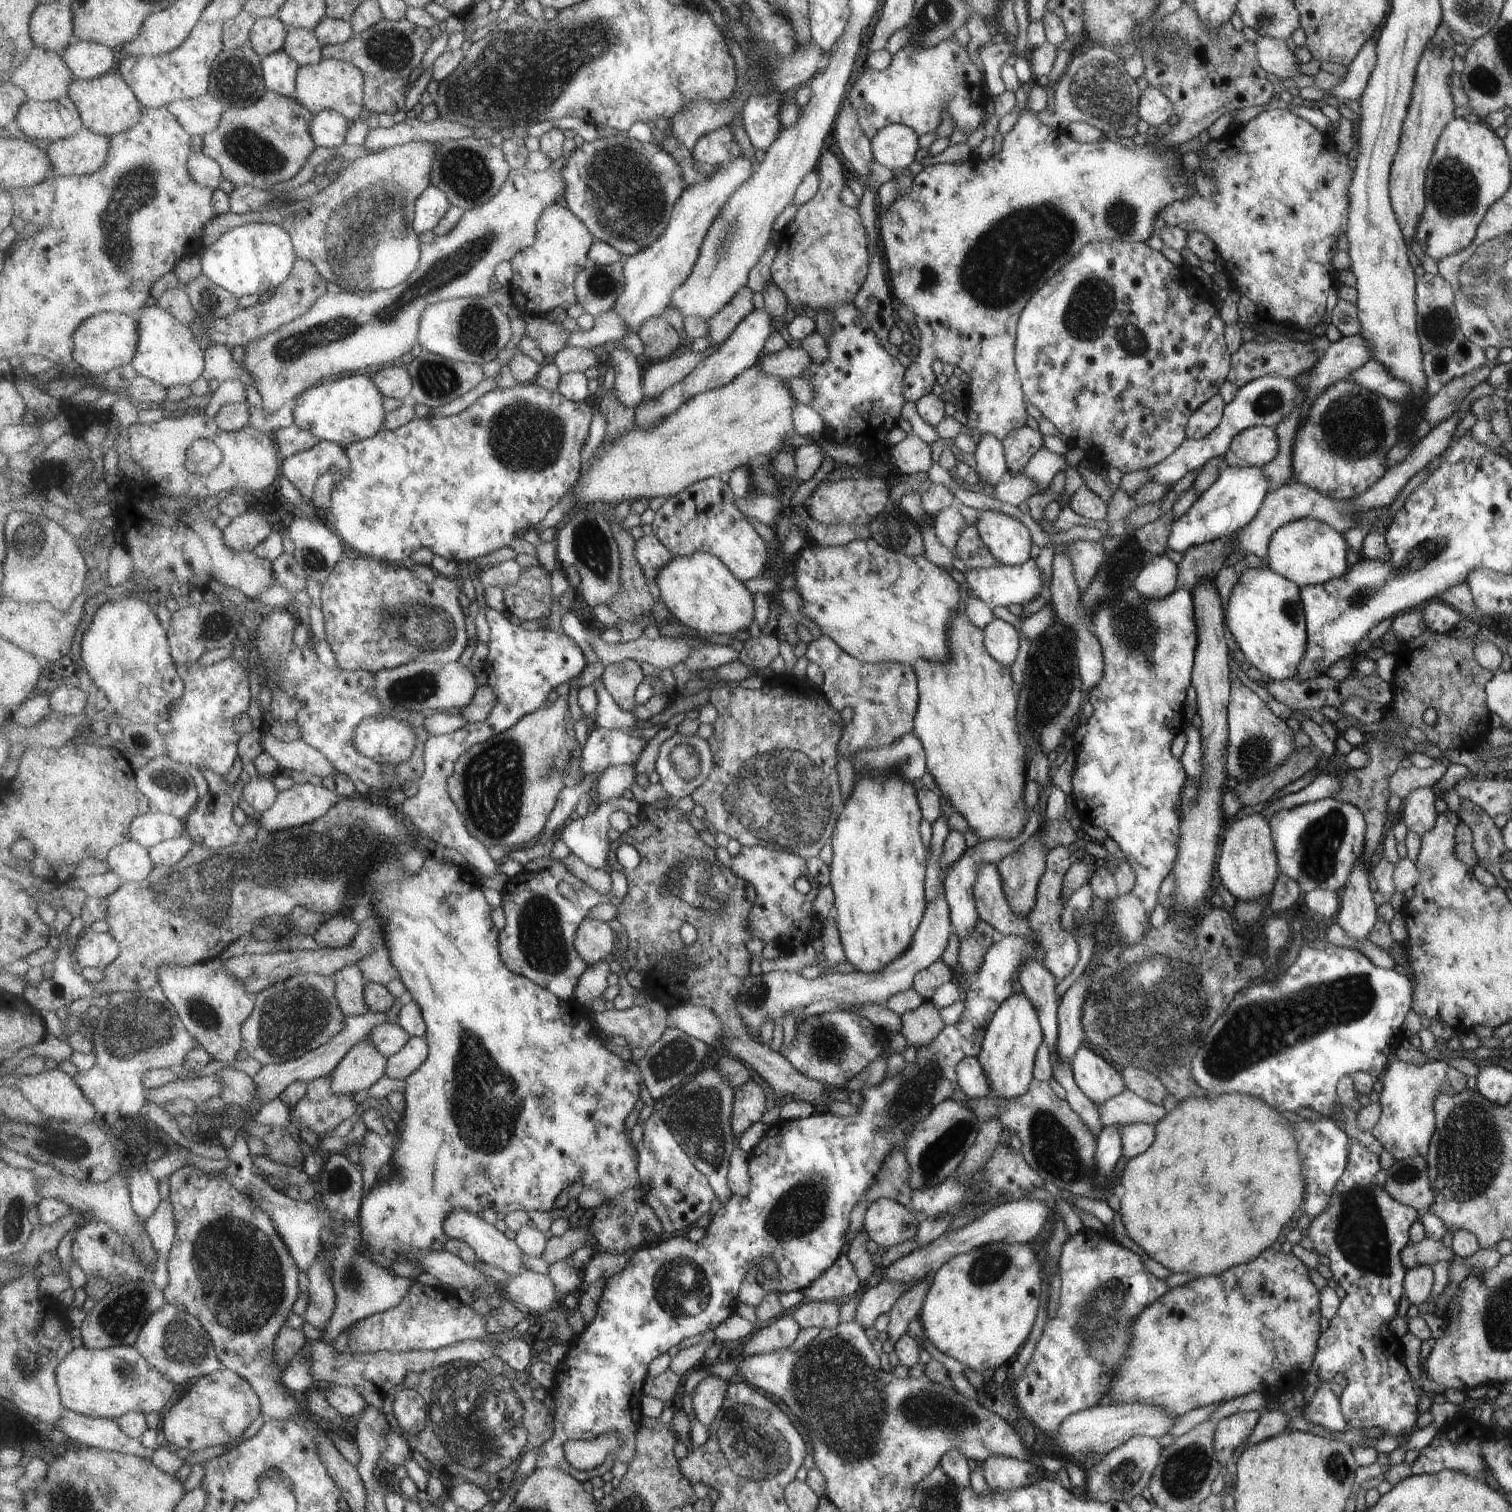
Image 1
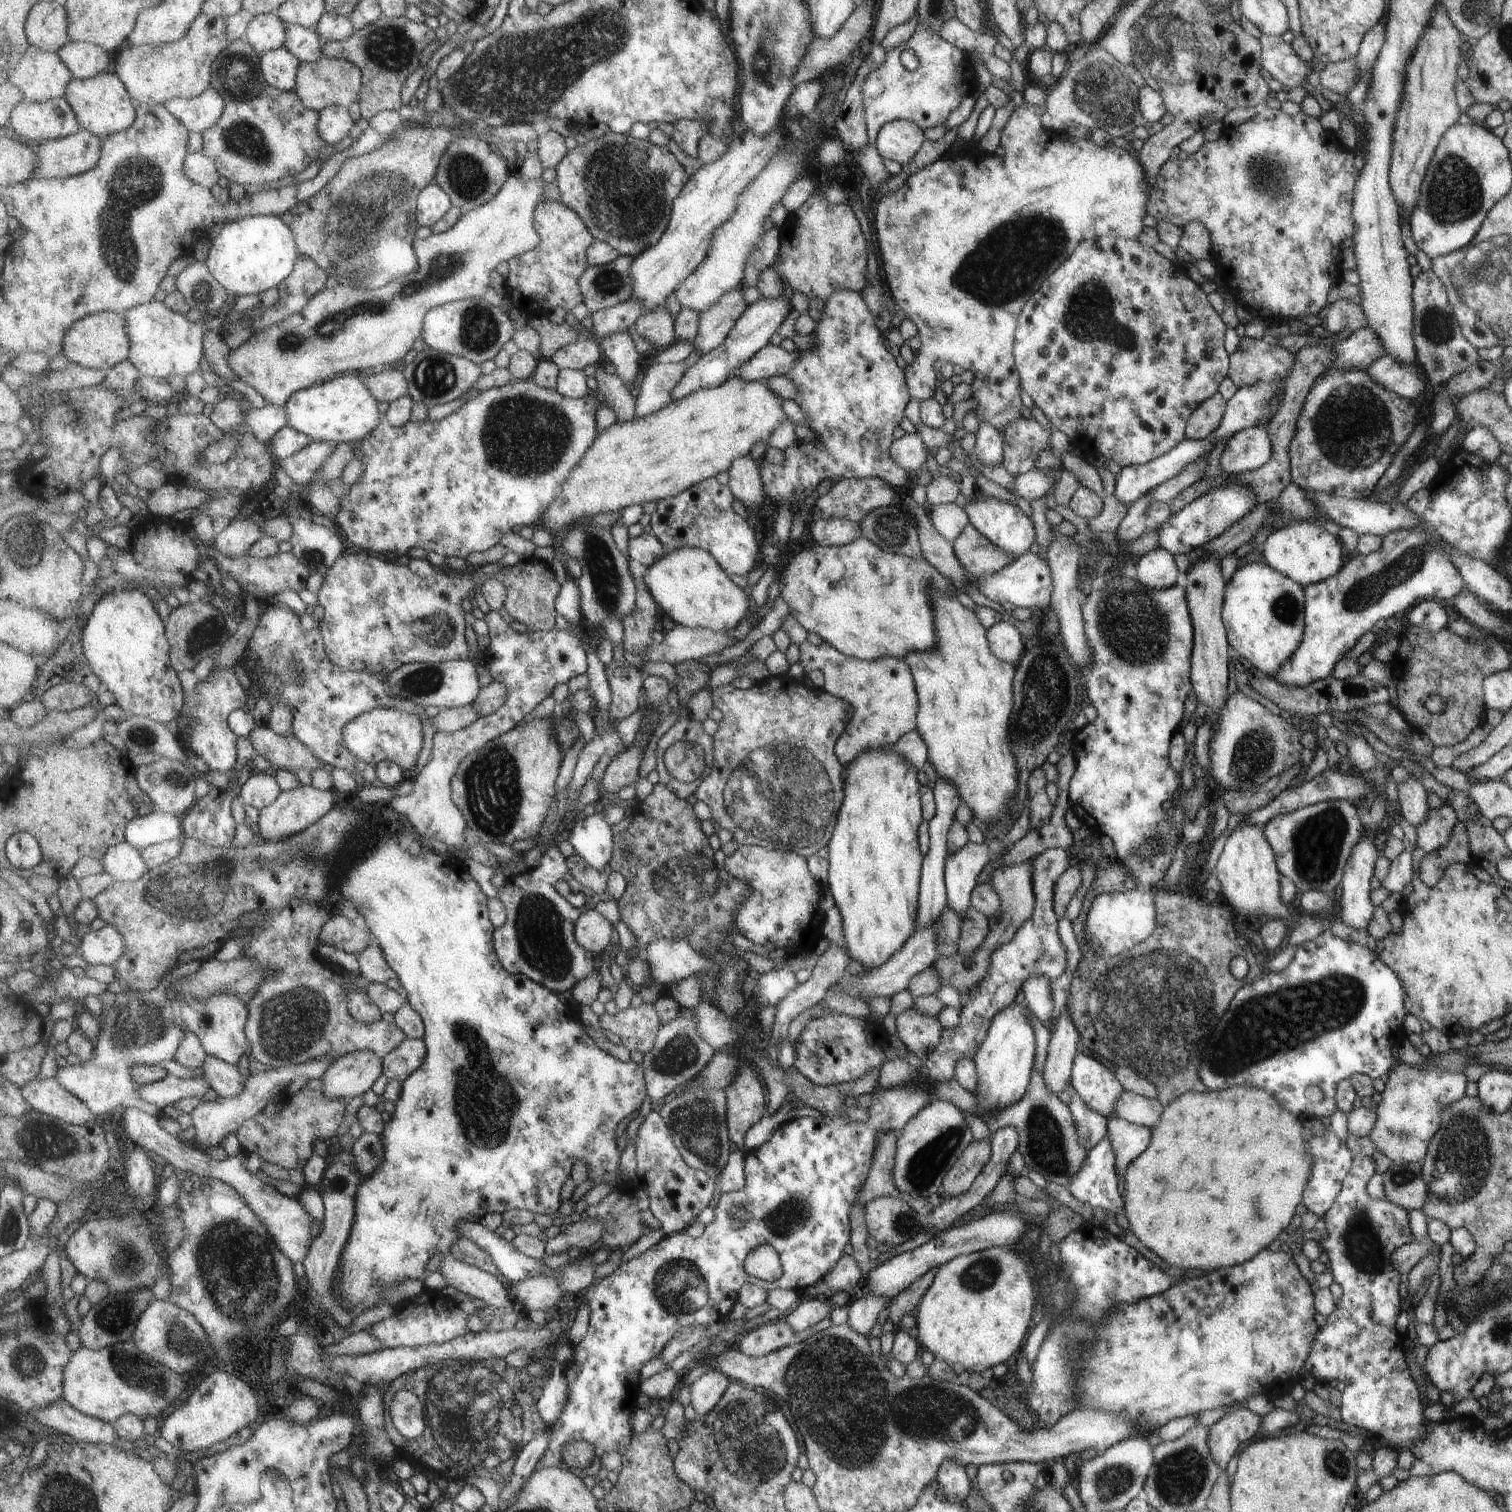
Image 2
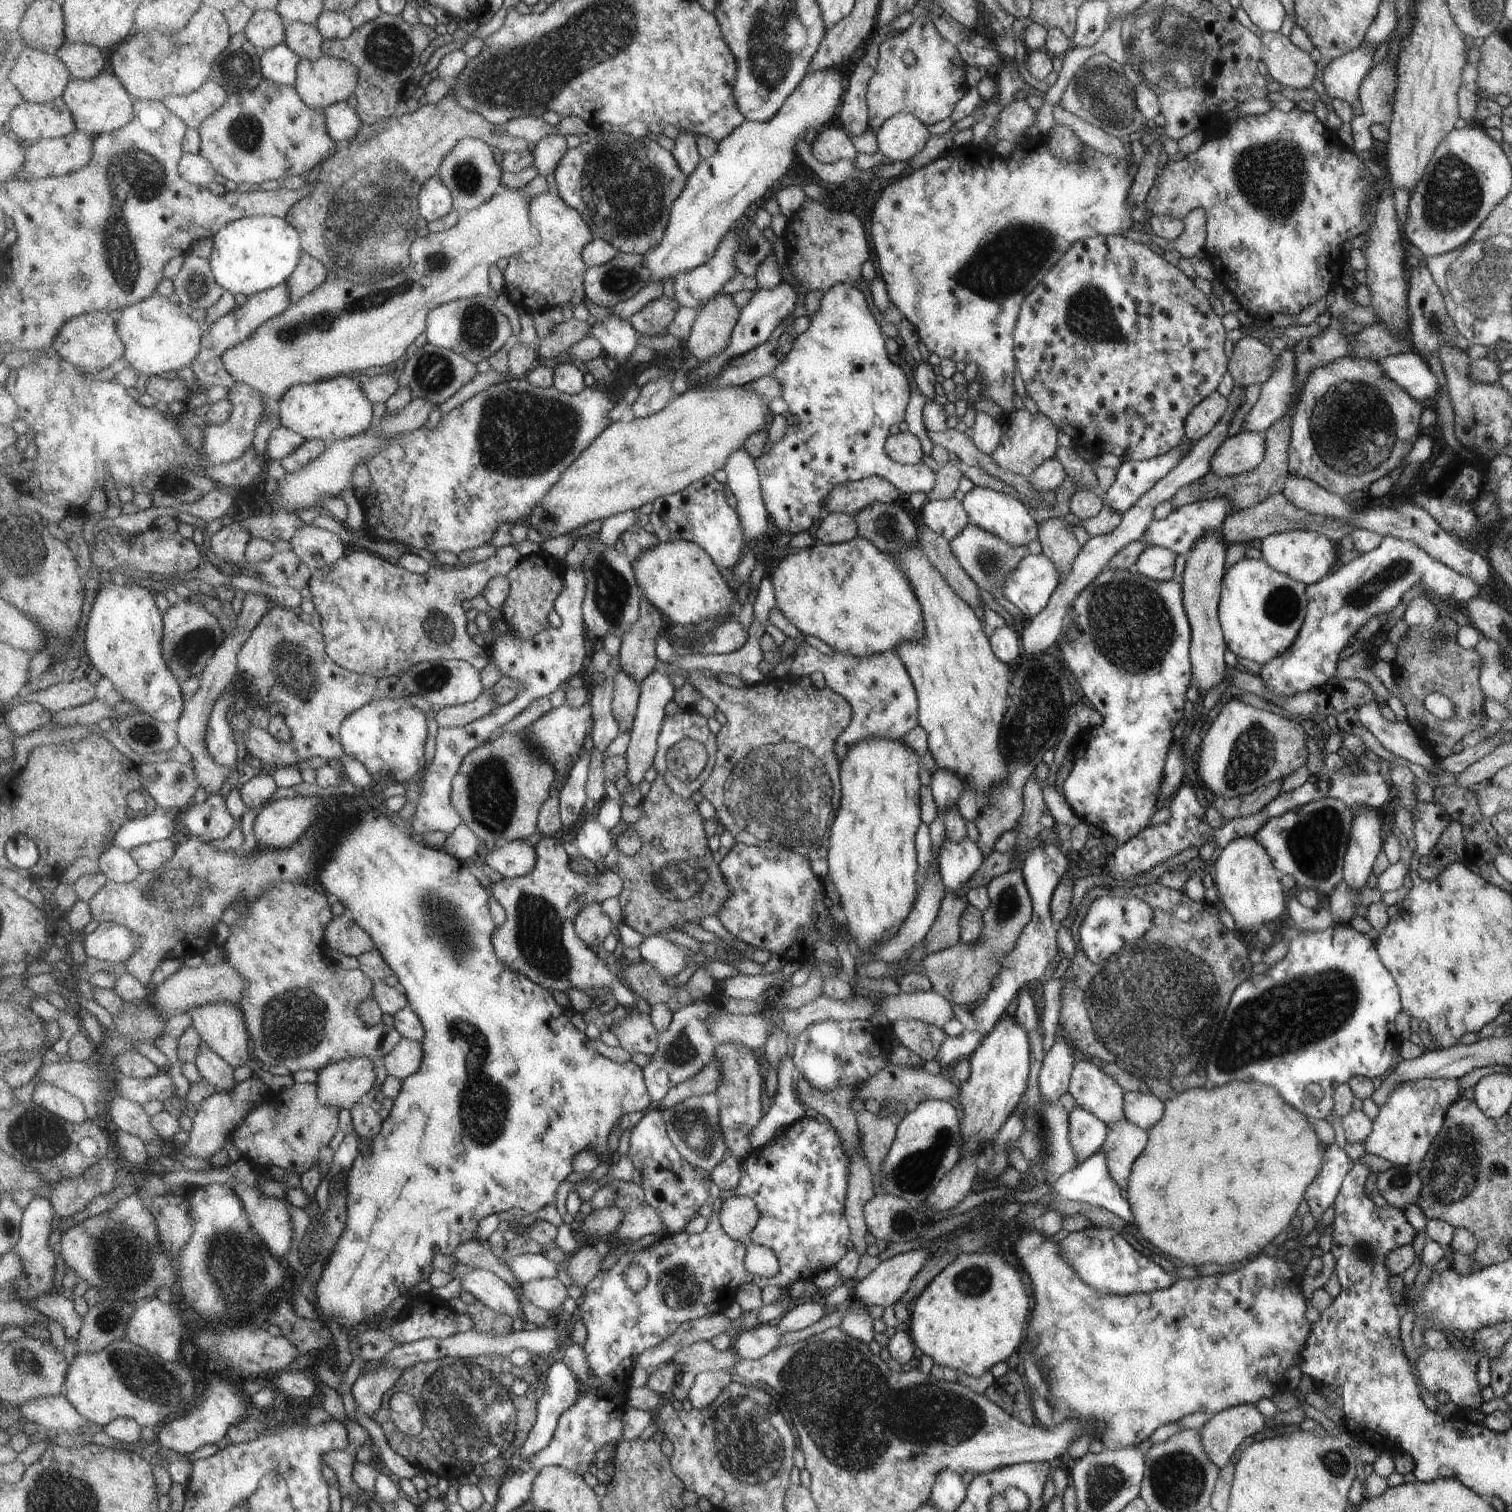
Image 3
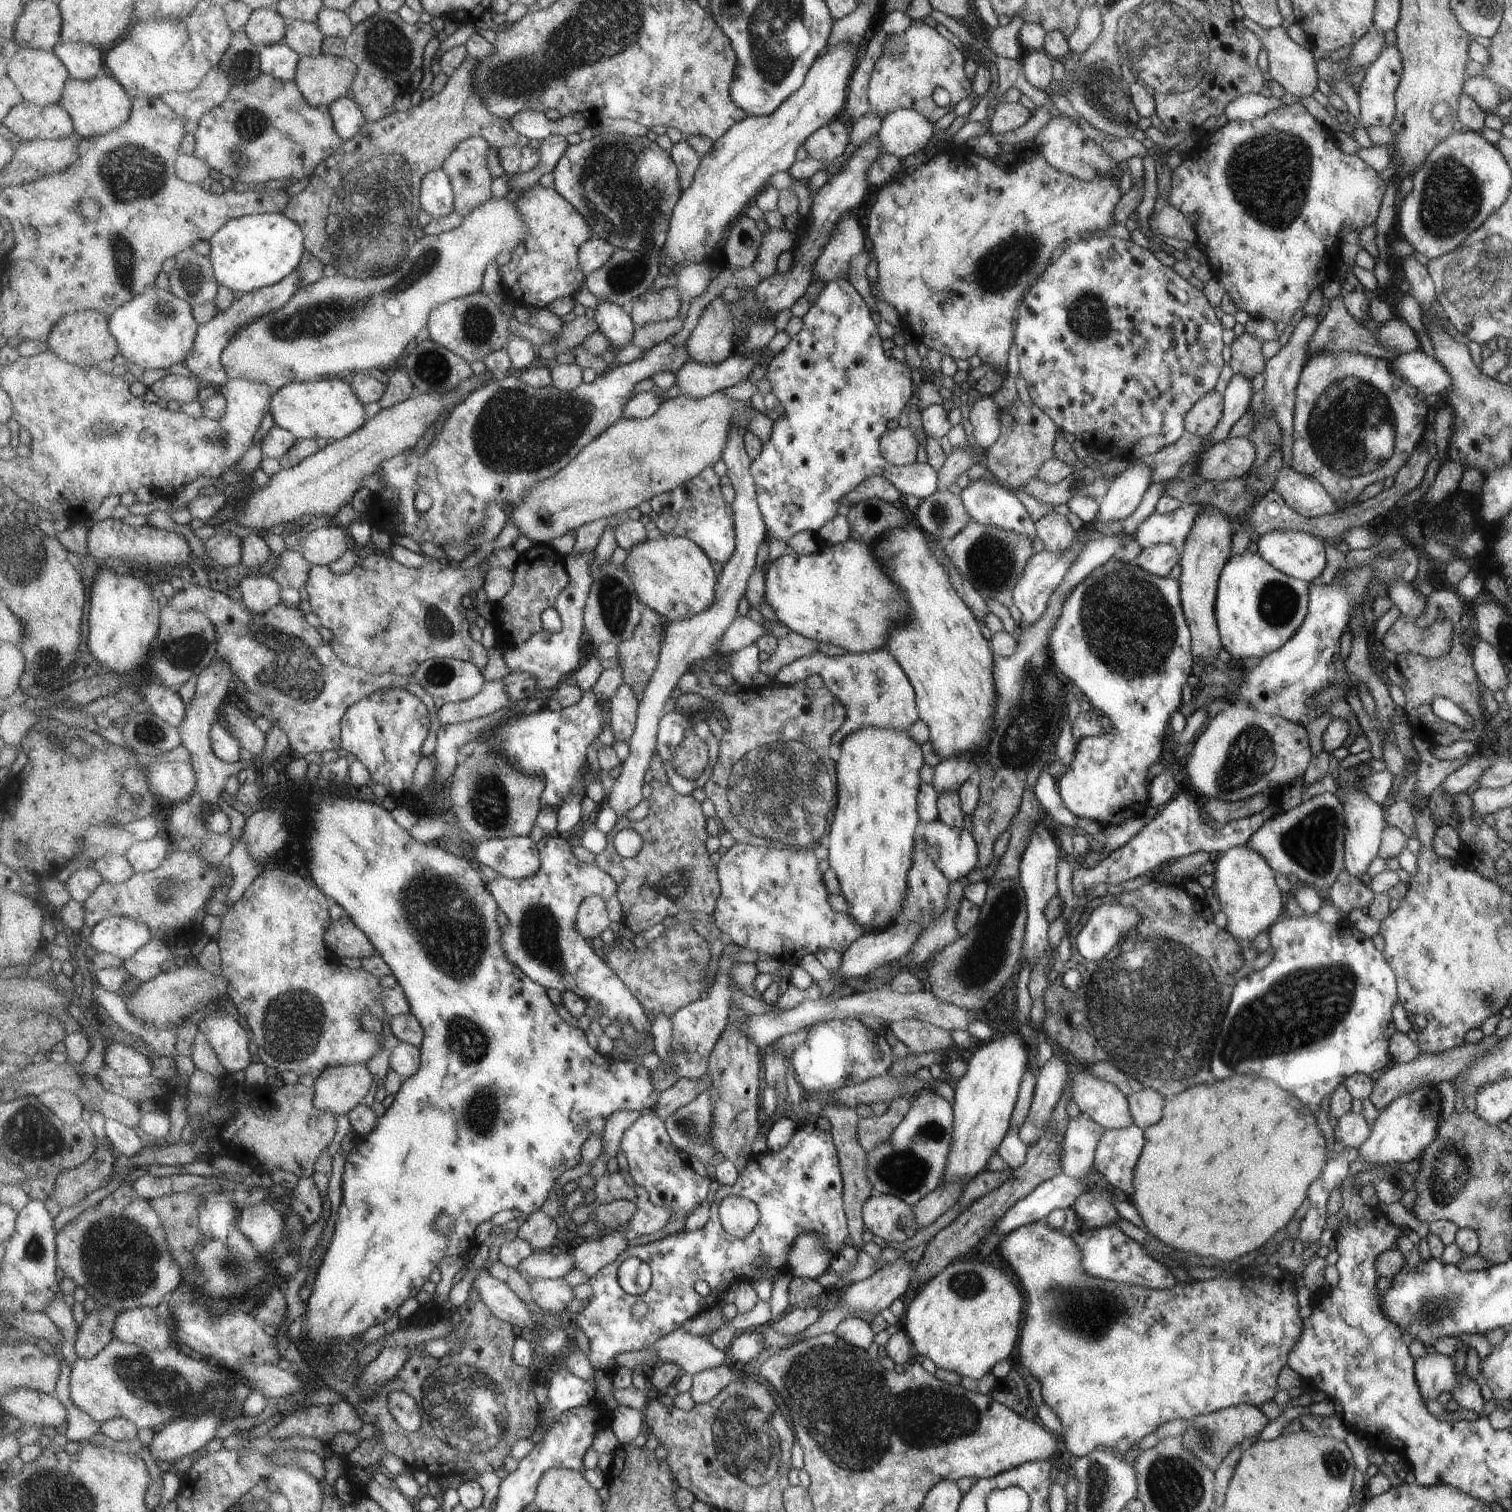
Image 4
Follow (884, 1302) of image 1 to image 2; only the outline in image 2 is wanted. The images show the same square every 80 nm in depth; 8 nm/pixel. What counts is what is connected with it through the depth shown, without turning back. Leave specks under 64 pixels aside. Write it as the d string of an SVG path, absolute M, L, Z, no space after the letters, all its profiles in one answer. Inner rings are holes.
M869 1292L861 1298L851 1298L847 1303L846 1323L855 1332L867 1338L869 1329L876 1323L877 1312L885 1308L887 1302L888 1298L876 1297Z

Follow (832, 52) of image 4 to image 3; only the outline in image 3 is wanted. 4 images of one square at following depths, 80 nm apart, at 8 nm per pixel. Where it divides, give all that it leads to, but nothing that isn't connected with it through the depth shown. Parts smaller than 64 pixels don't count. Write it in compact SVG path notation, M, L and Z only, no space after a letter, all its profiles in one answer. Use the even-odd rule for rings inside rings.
M824 68L806 73L797 88L782 102L781 108L768 121L745 119L741 125L731 130L728 137L719 141L717 152L711 158L702 159L698 168L687 179L686 188L683 189L681 196L674 202L665 238L657 248L647 251L645 255L644 268L647 267L652 272L651 280L662 281L667 276L675 280L679 274L709 262L715 256L723 237L730 232L731 224L747 210L747 206L763 198L771 184L787 172L795 156L795 142L799 138L809 139L822 124L827 124L831 120L841 100L841 92L843 84L837 70Z

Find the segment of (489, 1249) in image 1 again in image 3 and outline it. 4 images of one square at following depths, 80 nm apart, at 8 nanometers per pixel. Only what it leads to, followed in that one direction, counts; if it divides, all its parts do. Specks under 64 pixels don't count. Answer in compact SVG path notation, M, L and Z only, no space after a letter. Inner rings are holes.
M505 1250L501 1258L509 1265L509 1268L522 1283L545 1277L553 1278L559 1274L560 1264L549 1260L544 1252L529 1253L512 1258L508 1256Z

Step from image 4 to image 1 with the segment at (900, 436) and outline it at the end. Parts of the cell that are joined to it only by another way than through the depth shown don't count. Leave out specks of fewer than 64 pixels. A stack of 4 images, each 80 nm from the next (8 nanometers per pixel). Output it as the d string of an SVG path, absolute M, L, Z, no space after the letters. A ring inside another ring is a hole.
M911 434L892 445L891 454L894 456L898 474L903 478L909 474L927 472L932 464L930 444Z

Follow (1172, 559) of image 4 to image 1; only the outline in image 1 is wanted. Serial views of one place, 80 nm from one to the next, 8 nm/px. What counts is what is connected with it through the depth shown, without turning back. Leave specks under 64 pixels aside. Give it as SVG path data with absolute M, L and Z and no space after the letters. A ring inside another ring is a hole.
M1164 553L1161 555L1153 555L1150 561L1147 561L1137 573L1133 581L1133 588L1140 595L1145 595L1151 600L1161 598L1163 595L1169 594L1175 589L1177 567Z

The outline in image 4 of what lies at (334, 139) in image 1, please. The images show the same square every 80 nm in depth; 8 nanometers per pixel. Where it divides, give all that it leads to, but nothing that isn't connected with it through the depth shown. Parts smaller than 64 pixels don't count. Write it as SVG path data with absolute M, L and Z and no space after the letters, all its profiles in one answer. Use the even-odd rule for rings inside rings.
M341 97L330 104L335 130L347 141L359 134L369 122L359 103L351 98Z

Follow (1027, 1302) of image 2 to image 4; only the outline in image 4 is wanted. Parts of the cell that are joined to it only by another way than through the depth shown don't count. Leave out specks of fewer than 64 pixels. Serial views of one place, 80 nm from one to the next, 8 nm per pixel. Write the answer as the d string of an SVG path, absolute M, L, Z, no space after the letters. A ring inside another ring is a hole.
M959 1258L944 1266L937 1275L915 1290L899 1325L905 1331L911 1346L914 1346L915 1352L923 1358L929 1358L937 1369L979 1380L989 1372L995 1362L1007 1359L1011 1354L1017 1338L1020 1337L1019 1316L1021 1294L1013 1278L986 1263L973 1260L963 1262Z

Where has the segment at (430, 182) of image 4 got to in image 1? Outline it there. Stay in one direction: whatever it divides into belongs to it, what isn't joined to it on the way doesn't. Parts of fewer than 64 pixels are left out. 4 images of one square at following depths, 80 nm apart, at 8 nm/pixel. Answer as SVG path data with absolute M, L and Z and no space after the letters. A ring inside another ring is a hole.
M431 185L415 202L415 230L418 233L427 232L441 222L441 219L452 207L450 198L437 185Z

